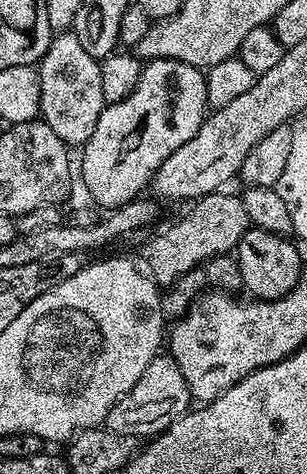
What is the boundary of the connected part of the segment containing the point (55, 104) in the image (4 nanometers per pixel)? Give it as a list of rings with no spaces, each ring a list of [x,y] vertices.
[[[61,32],[54,37],[36,67],[41,85],[40,121],[46,122],[70,148],[84,147],[99,124],[99,116],[105,111],[106,101],[103,96],[101,81],[101,63],[83,49],[83,44],[71,32]]]

